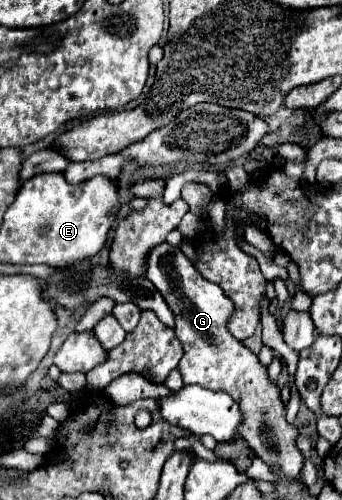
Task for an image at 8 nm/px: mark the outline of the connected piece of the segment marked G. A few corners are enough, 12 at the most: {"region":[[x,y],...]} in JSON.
{"region":[[179,248],[145,276],[175,312],[185,384],[231,394],[241,438],[301,480],[279,386],[227,330],[233,302]]}

